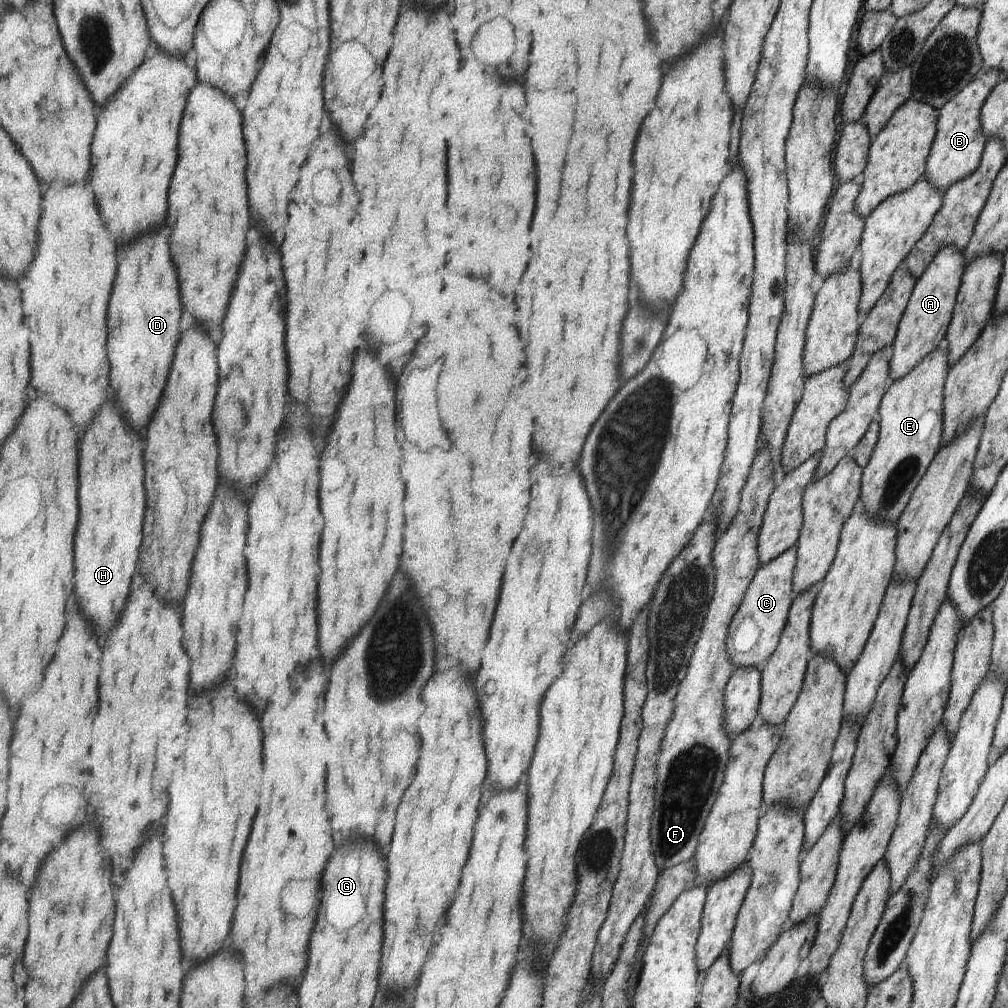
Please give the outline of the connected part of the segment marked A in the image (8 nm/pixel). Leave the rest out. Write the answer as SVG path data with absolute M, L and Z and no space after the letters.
M947 246L947 248L939 250L923 274L914 282L891 345L892 354L889 358L889 364L887 364L888 384L895 382L895 380L901 380L905 374L911 372L912 368L915 368L916 364L919 364L924 356L944 343L946 328L951 318L964 268L965 260L963 260L958 248Z

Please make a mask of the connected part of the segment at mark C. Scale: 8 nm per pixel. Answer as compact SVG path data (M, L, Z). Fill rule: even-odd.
M796 545L776 556L771 562L761 565L746 588L745 596L737 614L729 626L728 656L737 668L756 668L771 656L778 645L779 636L785 626L788 610L794 600L791 580L796 558Z

